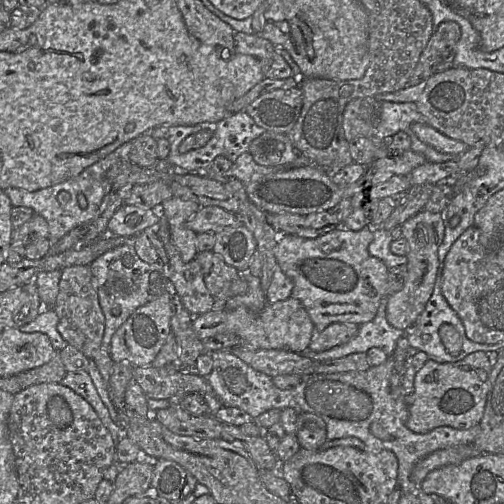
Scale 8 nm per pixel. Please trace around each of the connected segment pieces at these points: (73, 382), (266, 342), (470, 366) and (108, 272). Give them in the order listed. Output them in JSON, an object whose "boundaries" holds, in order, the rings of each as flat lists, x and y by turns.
{"boundaries":[[[87,371,67,372,60,384,81,395,94,408,104,426,110,431,116,446,119,440,125,436,124,429,112,420,109,410,101,400,89,373]],[[290,296,286,300,267,303,260,312,253,312,246,307,210,310,204,314,194,316,192,327,201,341,217,334,229,334,237,338,236,347,284,349,300,353,309,346,314,324,301,302]],[[483,351,473,352,455,362,439,363,428,359,414,377,407,428,425,434,440,426,465,430,479,424,487,401,492,368,488,353]],[[124,244,105,252,90,264,90,268,92,285,105,317,102,346,107,352,110,350,113,334,138,307,154,300,164,292,168,291,171,296,176,294,172,283,166,277,165,266,159,261,155,263,142,261,132,245]]]}

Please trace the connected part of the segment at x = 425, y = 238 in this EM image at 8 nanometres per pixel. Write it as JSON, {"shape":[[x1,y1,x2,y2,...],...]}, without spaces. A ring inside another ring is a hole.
{"shape":[[422,210,406,220,401,228,402,236,407,241,407,276,401,290,387,299,386,319,391,326,405,333,425,309,433,292,439,267,438,249,444,239,445,223,442,213]]}

